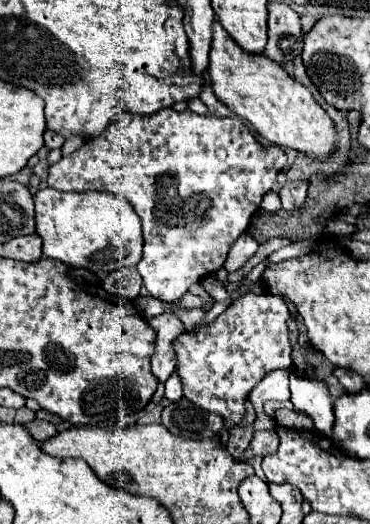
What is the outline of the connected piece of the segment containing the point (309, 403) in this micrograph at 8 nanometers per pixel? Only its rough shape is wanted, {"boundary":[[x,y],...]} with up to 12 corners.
{"boundary":[[289,369],[291,403],[315,429],[331,435],[329,387]]}

